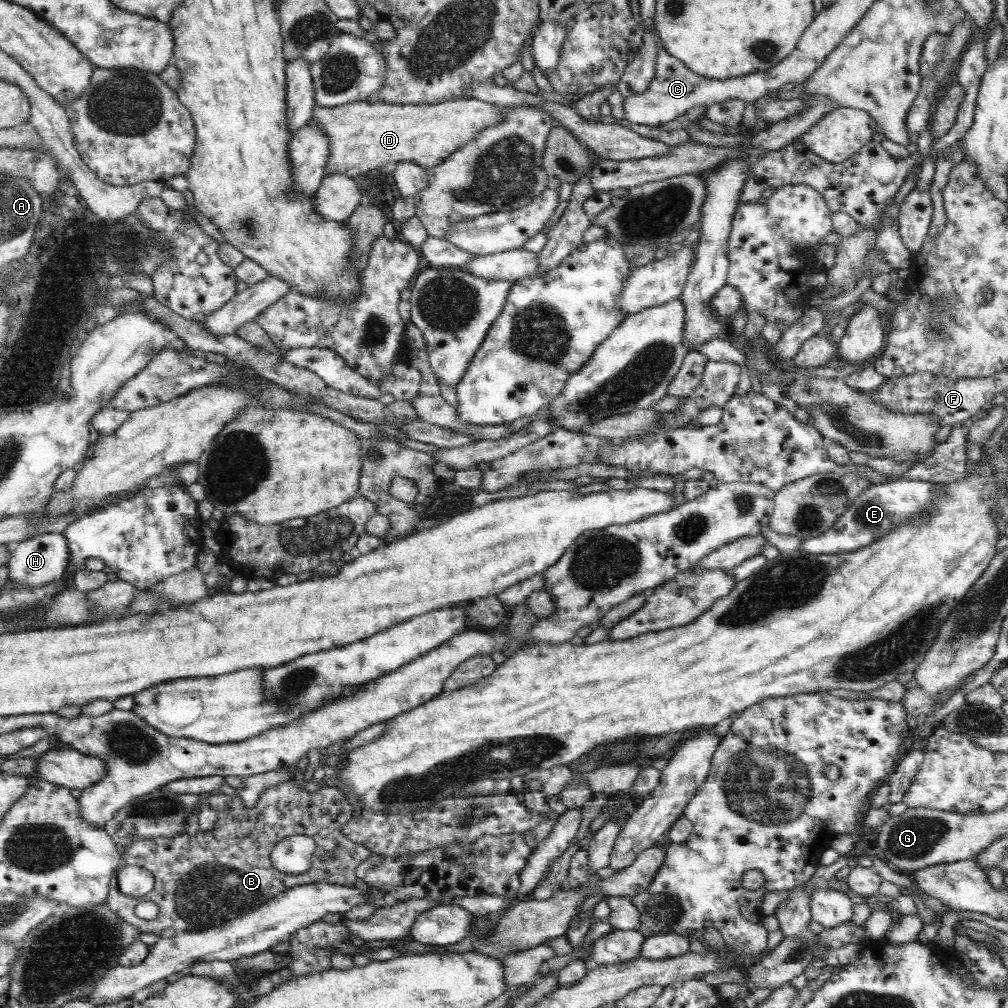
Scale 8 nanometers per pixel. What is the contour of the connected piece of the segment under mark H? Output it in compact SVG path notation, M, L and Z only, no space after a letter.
M42 533L17 543L8 560L10 579L28 586L68 579L69 548L62 533Z

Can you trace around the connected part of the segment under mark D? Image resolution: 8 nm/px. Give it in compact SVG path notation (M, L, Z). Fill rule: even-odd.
M471 97L434 105L362 101L332 108L317 105L311 121L330 142L325 176L341 173L354 179L378 166L402 162L412 162L426 170L434 168L473 141L482 130L501 122L502 108Z

